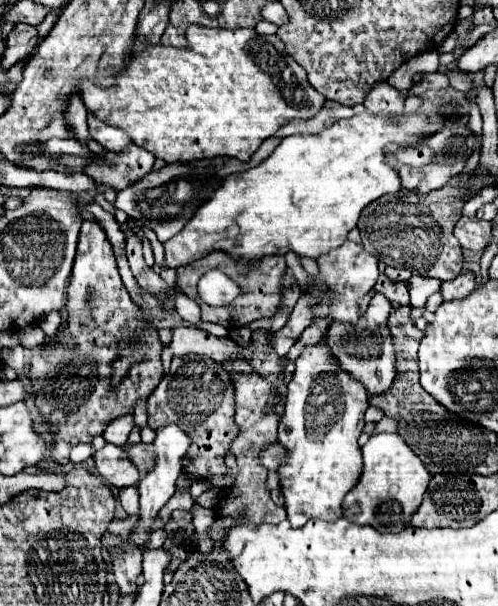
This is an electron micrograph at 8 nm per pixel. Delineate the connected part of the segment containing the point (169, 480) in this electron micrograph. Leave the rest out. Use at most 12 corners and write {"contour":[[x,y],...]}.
{"contour":[[179,425],[157,429],[155,465],[139,481],[141,547],[151,519],[175,493],[191,437]]}

